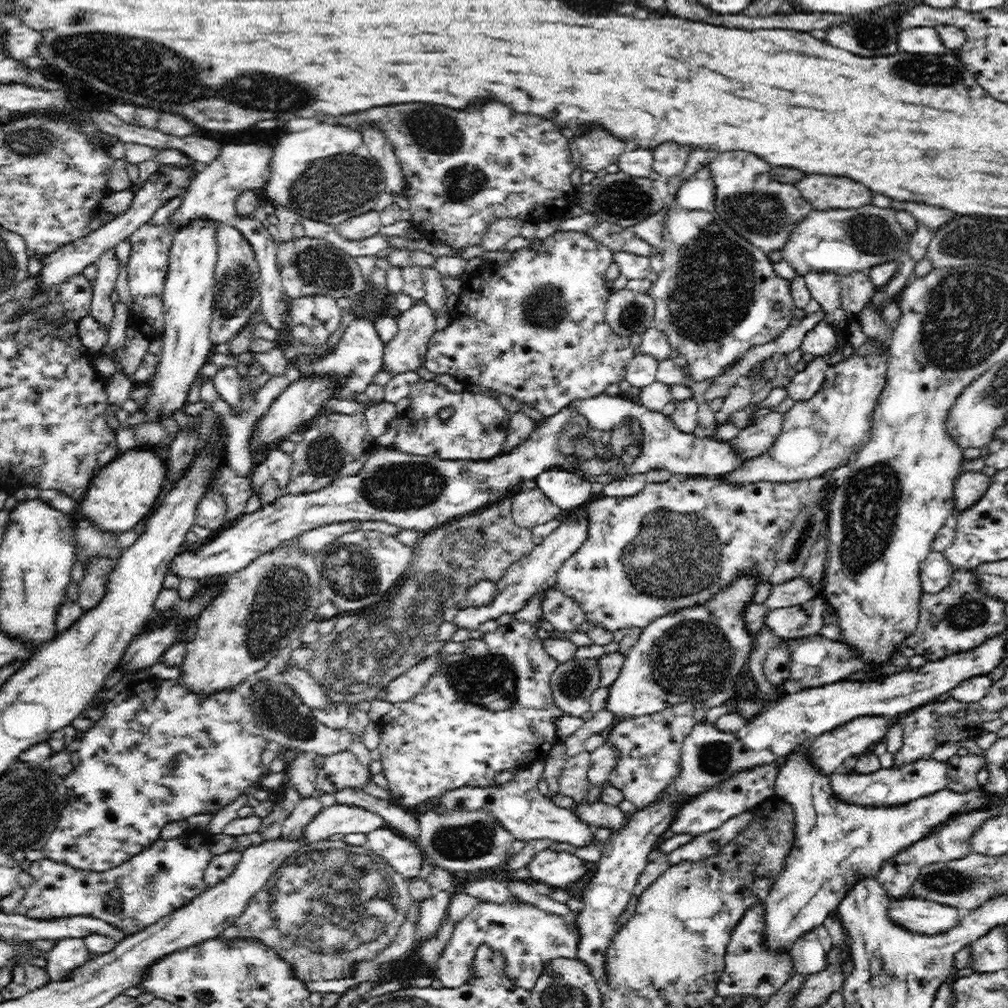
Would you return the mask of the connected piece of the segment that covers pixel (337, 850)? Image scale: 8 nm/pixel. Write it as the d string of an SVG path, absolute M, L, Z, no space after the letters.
M329 839L318 841L315 843L312 843L308 845L307 848L305 848L303 851L298 852L297 854L293 854L292 856L288 857L286 859L286 862L283 862L274 872L274 874L268 879L268 882L261 888L261 890L258 892L258 894L254 895L252 899L250 899L250 902L248 903L248 906L246 907L246 910L242 912L242 916L239 916L235 920L235 926L239 928L239 938L242 939L254 939L258 940L262 944L264 944L268 948L274 949L278 953L278 957L282 959L282 961L288 962L288 965L294 970L294 975L298 980L300 980L302 983L311 982L311 981L320 981L320 980L342 980L342 978L352 978L354 976L354 972L356 972L356 964L360 964L362 961L368 961L368 960L374 960L376 956L378 956L379 952L382 952L386 947L388 947L388 944L396 938L396 934L398 934L398 930L400 930L400 926L402 926L402 922L406 920L406 914L408 914L408 910L410 910L410 903L413 901L413 898L411 897L410 893L408 893L408 880L404 878L401 874L398 874L384 859L380 858L380 856L375 855L374 852L370 850L370 848L366 848L365 845L363 846L353 846L350 844L347 844L346 842L340 840L332 841Z

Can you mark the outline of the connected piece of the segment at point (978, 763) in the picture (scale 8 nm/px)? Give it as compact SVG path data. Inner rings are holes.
M968 753L965 756L955 755L947 761L947 788L954 792L965 793L978 789L976 774L984 772L987 767L986 756Z

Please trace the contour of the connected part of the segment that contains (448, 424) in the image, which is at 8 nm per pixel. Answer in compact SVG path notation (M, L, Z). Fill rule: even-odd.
M420 378L414 383L402 406L402 415L403 422L392 448L411 455L452 461L489 461L503 453L503 444L509 433L510 412L498 403L497 397L469 389L452 392L433 380ZM444 408L454 410L446 420L440 418L440 410Z

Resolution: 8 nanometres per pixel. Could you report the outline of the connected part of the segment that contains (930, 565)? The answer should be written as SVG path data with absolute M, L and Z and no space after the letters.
M931 551L921 564L922 592L934 594L944 590L952 580L955 567L948 563L943 553Z

